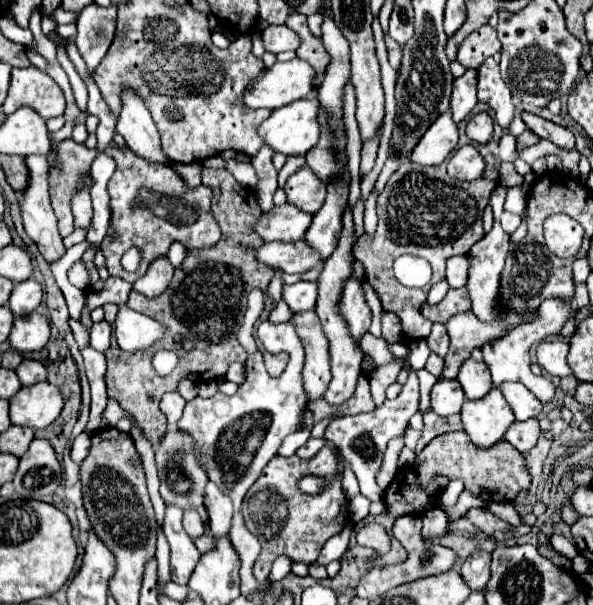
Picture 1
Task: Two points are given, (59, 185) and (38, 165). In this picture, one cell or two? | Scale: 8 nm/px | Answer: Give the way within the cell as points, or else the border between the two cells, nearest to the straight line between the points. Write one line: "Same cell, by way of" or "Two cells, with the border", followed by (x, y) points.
Two cells, with the border (47, 155), (51, 166), (49, 193), (52, 208), (57, 218), (58, 230), (63, 239)

